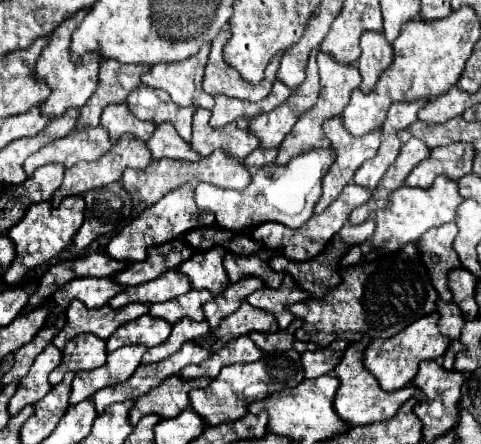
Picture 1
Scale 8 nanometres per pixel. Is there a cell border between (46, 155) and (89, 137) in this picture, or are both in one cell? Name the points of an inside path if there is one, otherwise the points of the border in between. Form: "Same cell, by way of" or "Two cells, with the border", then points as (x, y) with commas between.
Same cell, by way of (70, 149)

